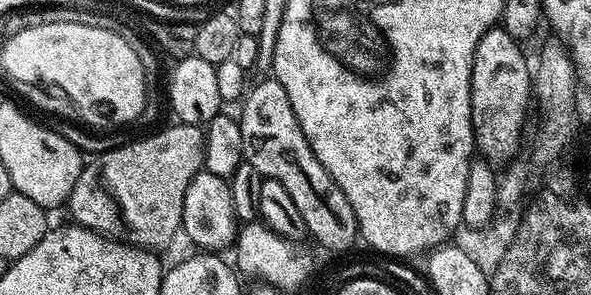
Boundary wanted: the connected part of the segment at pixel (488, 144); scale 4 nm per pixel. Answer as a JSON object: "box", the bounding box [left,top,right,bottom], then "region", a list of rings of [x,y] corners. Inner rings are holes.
{"box":[471,26,533,170],"region":[[[496,26],[481,38],[471,59],[471,127],[478,153],[495,170],[516,156],[521,146],[524,113],[533,94],[531,64],[516,42],[514,35]]]}

